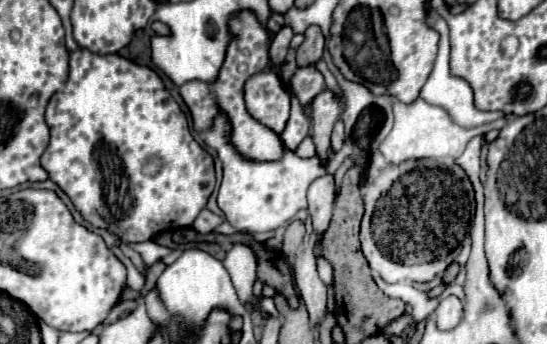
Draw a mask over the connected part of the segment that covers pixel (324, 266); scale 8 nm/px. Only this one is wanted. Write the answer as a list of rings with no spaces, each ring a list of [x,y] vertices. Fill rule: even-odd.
[[[321,255],[317,258],[316,263],[321,280],[326,286],[331,286],[333,284],[333,268],[330,262]]]

